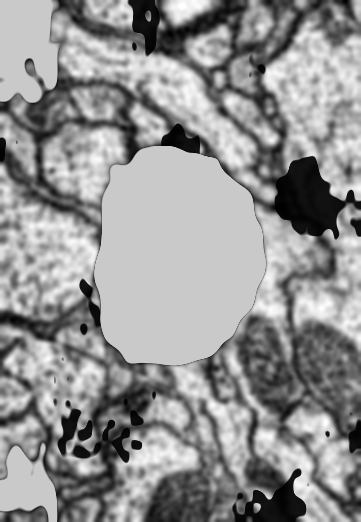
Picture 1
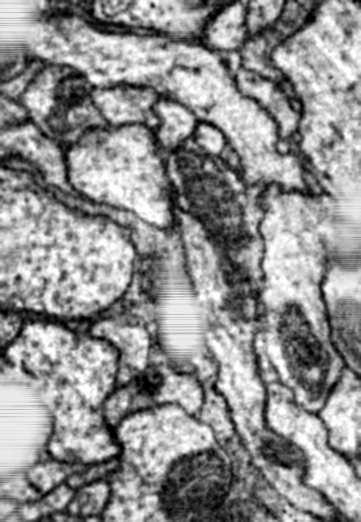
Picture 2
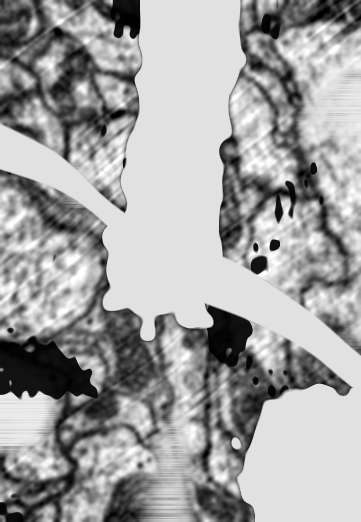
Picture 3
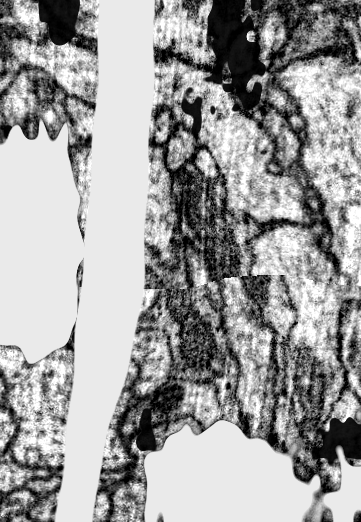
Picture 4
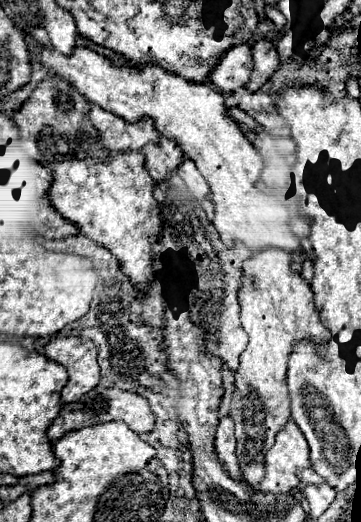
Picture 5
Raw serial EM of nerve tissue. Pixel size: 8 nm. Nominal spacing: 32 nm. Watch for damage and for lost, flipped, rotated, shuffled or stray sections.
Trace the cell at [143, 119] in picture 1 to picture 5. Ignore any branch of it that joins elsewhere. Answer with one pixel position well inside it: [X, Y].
[162, 160]

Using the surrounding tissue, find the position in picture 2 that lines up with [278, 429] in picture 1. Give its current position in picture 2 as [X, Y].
[288, 401]

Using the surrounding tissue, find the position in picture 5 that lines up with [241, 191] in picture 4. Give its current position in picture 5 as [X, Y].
[227, 207]

